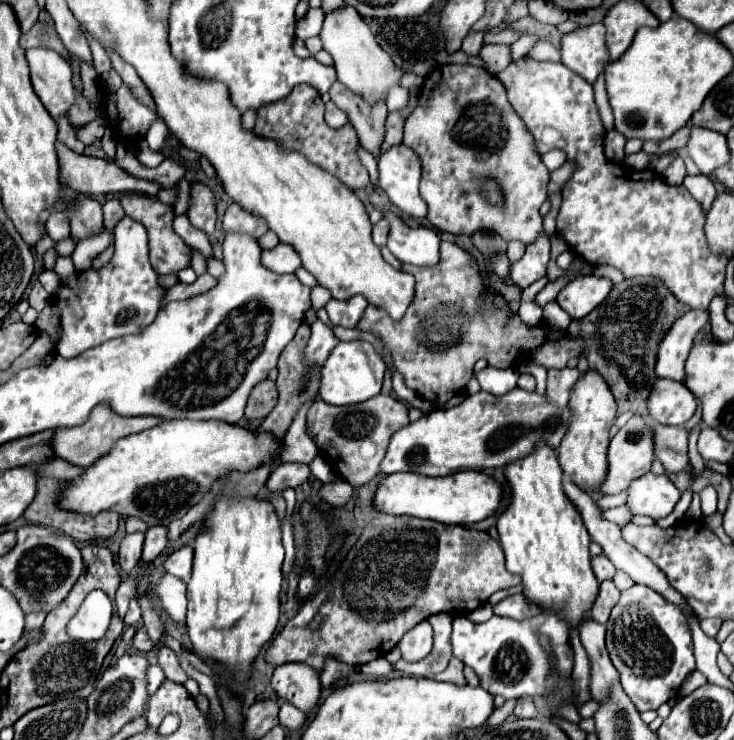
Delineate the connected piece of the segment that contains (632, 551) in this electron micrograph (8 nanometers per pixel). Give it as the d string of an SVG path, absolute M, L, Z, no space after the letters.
M564 476L564 482L562 482L562 488L564 488L564 494L570 498L570 502L578 508L578 512L580 512L580 516L582 516L582 520L584 520L584 526L586 526L586 530L588 530L588 534L590 534L590 538L596 542L596 544L600 544L602 546L602 550L604 550L604 556L608 558L608 560L612 560L614 562L614 566L618 568L618 570L624 570L636 584L644 584L644 586L650 586L652 590L656 590L658 594L662 594L668 602L672 602L672 604L676 604L676 606L680 606L686 614L694 614L692 610L690 610L690 606L684 602L684 598L682 598L682 594L678 592L678 590L674 590L670 584L668 584L668 580L664 578L664 572L662 570L658 570L644 554L640 554L636 548L632 548L624 538L622 538L622 530L620 530L620 526L618 524L612 524L612 522L608 522L608 520L604 520L602 518L602 510L598 508L598 504L594 502L594 498L588 494L588 492L584 492L584 490L580 490L576 484L572 484L570 482L570 478L568 476Z

